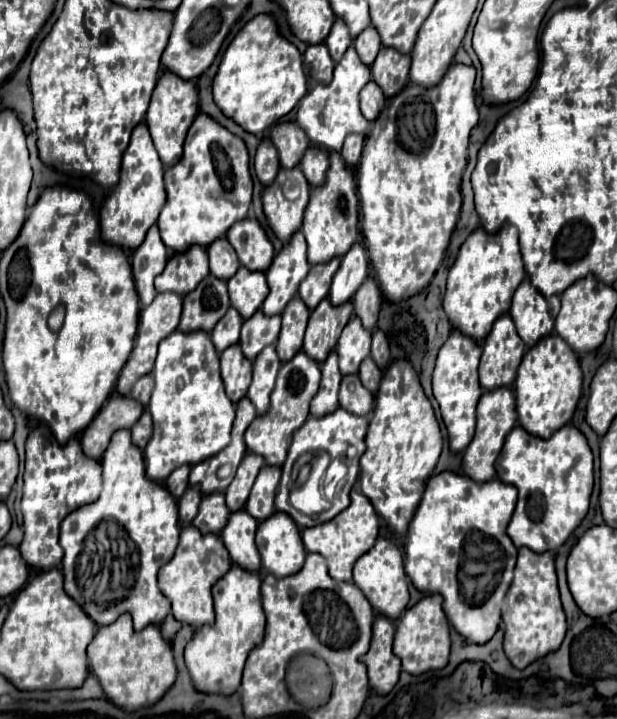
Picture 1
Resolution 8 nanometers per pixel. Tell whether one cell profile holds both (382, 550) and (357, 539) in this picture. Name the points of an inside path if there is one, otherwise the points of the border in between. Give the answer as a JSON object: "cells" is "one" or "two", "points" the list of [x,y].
{"cells":"two","points":[[352,582],[353,567],[357,559],[373,547],[378,536]]}

